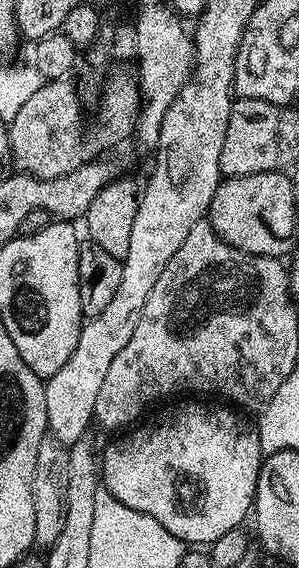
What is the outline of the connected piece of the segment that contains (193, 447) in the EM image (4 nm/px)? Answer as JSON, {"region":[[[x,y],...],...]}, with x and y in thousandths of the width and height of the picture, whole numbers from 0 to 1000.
{"region":[[[612,710],[575,731],[552,732],[535,745],[518,745],[508,752],[455,750],[448,757],[425,762],[441,762],[441,766],[425,766],[415,773],[398,773],[388,780],[365,782],[348,794],[344,789],[338,794],[338,850],[358,866],[378,875],[391,875],[391,882],[405,882],[405,889],[431,889],[431,896],[458,896],[472,903],[512,910],[512,917],[552,924],[552,931],[565,931],[565,938],[579,938],[579,945],[602,949],[615,960],[702,960],[712,952],[726,952],[726,945],[766,938],[766,931],[803,926],[816,919],[809,914],[823,907],[829,912],[846,900],[853,863],[866,845],[866,826],[886,806],[866,782],[866,762],[843,746],[836,752],[833,746],[809,745],[783,731],[789,725],[769,715],[732,715],[746,717],[689,717],[679,710]]]}

